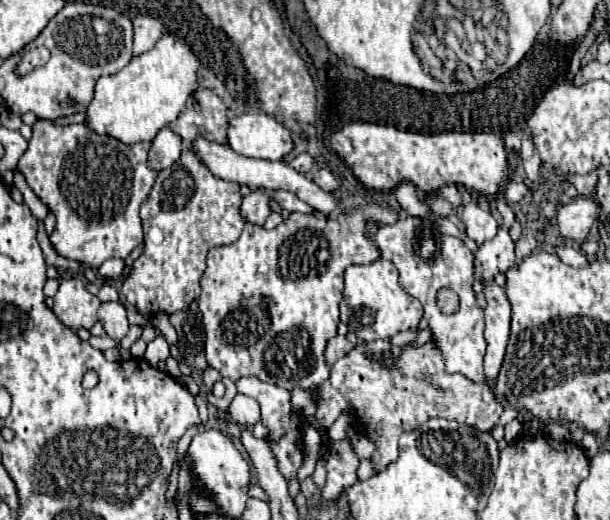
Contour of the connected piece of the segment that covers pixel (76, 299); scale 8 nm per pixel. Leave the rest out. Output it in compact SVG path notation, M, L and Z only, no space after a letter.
M78 278L62 280L54 296L56 316L72 330L78 330L78 328L90 330L98 322L98 316L96 316L98 306L100 306L98 296L90 294L86 290L86 282Z

